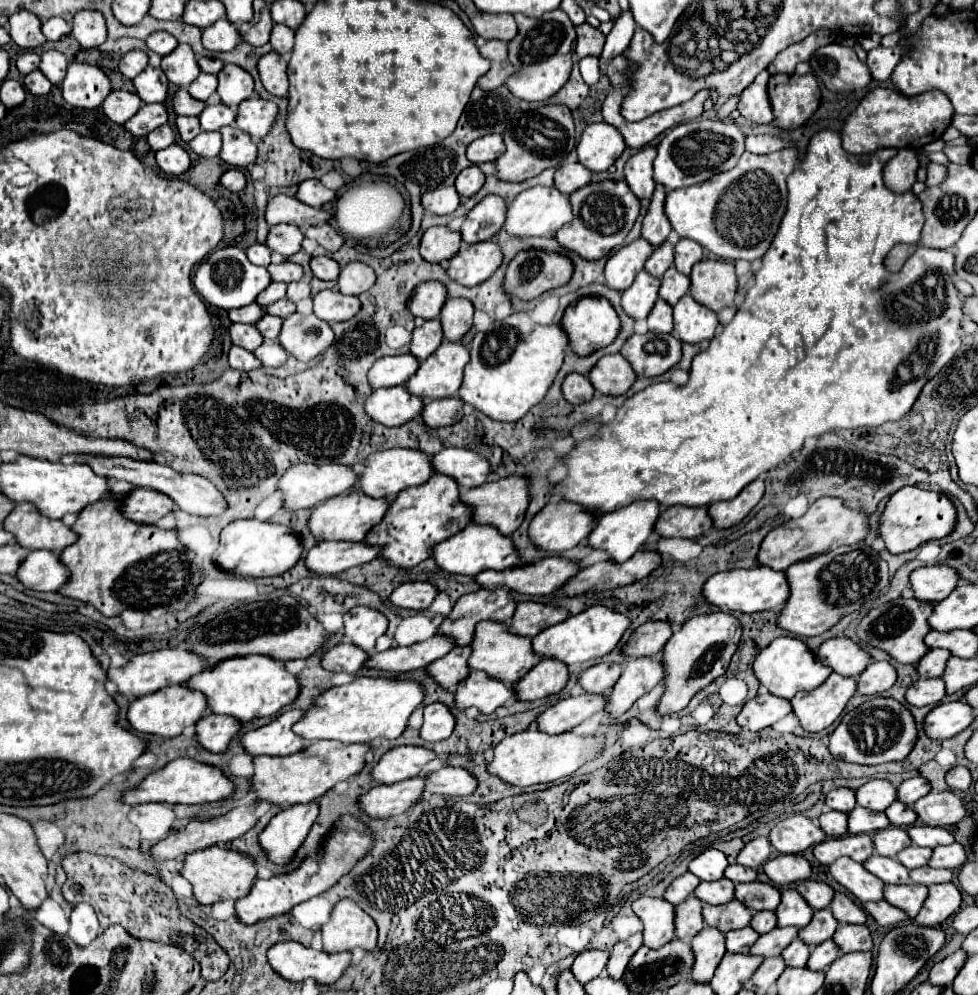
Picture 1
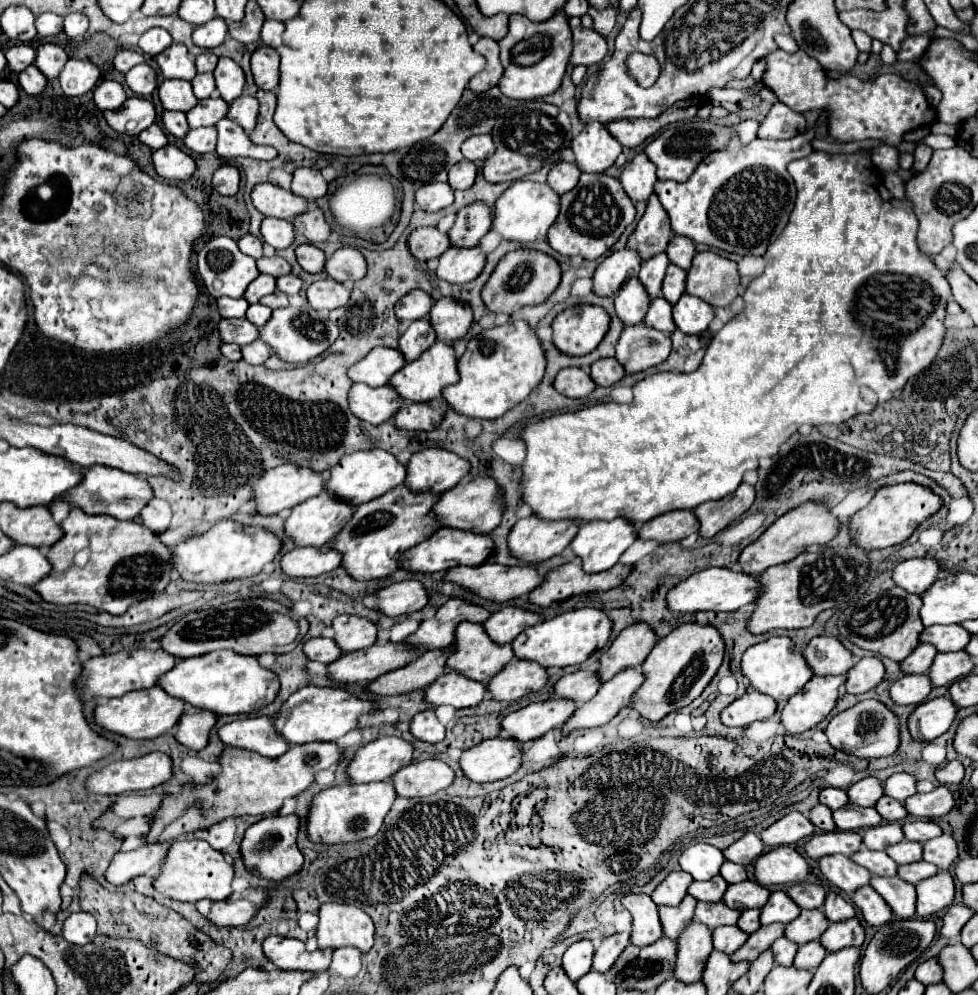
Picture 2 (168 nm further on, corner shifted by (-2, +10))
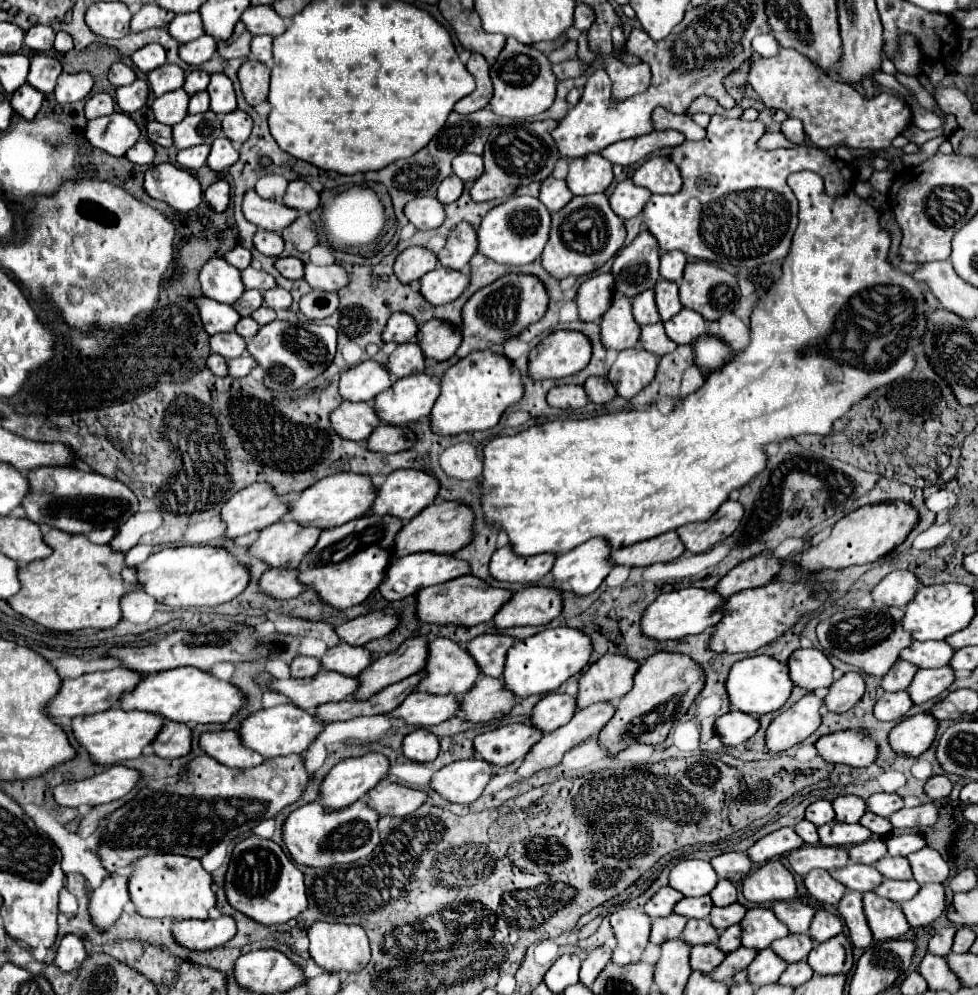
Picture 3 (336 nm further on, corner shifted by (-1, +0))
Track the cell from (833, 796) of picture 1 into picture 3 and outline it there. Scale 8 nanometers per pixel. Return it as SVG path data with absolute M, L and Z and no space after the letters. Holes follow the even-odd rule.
M819 799L805 809L805 819L811 821L813 825L823 825L823 823L829 823L835 819L835 811L833 811L829 801Z

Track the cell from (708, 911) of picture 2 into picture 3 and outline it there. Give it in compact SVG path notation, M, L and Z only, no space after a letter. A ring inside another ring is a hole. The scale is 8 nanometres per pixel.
M689 919L681 939L693 947L693 945L707 945L707 943L717 943L719 939L719 931L713 931L713 927L709 927L709 921L701 921L701 919Z

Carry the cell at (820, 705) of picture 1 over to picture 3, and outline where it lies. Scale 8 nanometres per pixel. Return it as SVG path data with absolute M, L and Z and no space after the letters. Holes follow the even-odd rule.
M809 693L787 711L781 711L765 731L765 747L771 753L781 753L807 739L821 725L821 709L823 699Z

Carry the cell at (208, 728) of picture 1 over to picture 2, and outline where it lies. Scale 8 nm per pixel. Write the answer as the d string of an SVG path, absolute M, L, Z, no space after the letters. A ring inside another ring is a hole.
M186 705L186 711L180 717L178 731L176 731L174 737L182 745L200 751L200 749L204 749L208 745L210 731L214 729L214 725L216 725L216 715L212 711Z

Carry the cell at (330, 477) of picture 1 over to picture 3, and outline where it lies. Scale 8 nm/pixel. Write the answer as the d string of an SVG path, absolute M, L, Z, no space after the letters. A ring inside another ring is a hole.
M253 483L245 489L241 489L239 493L235 493L225 507L221 507L219 511L221 521L225 523L225 537L235 539L239 535L247 535L251 531L261 531L269 525L273 525L275 521L279 521L285 515L285 503L281 503L281 499L277 495L273 495L273 489L267 483Z

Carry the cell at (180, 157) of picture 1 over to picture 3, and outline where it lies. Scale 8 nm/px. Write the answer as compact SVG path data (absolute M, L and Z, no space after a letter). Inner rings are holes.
M171 163L149 167L145 173L145 191L149 197L171 205L179 213L189 213L201 203L201 185L185 169Z

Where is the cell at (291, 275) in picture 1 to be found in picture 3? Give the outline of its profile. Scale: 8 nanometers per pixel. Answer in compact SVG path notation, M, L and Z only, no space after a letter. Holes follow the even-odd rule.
M247 267L241 271L241 281L245 289L257 289L257 291L267 291L275 287L275 279L267 275L265 271L257 271L253 267Z

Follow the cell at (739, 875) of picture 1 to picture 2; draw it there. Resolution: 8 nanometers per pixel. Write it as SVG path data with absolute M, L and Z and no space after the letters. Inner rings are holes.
M726 861L726 863L722 865L720 875L722 875L728 883L740 883L740 881L748 879L746 869L744 869L742 865L738 865L738 863L730 863L730 861Z

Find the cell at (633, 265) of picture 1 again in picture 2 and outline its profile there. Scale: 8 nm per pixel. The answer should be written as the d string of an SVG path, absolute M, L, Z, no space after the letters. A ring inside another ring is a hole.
M618 249L612 251L594 273L594 293L612 297L622 289L630 277L636 277L642 265L642 257L634 249Z

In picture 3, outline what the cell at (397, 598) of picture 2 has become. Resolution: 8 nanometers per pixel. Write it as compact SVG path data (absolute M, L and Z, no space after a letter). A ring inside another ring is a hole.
M389 607L385 611L377 611L377 615L361 615L349 623L343 623L335 627L335 633L343 643L359 647L359 645L365 645L367 641L385 637L397 627L397 623L399 623L399 617Z

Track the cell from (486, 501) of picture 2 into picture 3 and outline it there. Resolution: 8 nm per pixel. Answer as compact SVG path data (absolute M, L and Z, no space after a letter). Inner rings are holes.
M435 501L425 507L419 515L415 515L409 523L401 527L393 543L393 557L405 557L411 553L455 553L471 541L471 527L473 527L473 511L457 501Z

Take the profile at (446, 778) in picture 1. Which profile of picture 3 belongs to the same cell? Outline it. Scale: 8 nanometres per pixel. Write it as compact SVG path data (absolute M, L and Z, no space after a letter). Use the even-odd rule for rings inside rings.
M379 783L365 795L365 803L377 811L381 817L383 815L393 815L393 817L405 817L413 813L427 795L417 789L409 789L397 783Z

